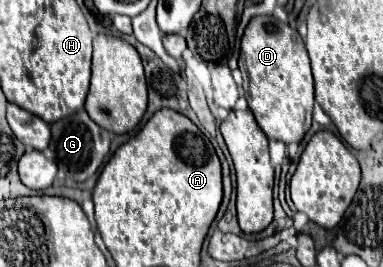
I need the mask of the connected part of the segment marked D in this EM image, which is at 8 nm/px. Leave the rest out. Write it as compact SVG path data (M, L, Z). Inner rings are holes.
M254 17L248 23L248 29L244 31L240 43L238 68L242 73L242 87L246 94L248 107L260 129L266 133L268 139L278 139L288 143L298 143L306 135L306 131L312 125L312 107L314 107L314 81L310 73L310 59L304 47L302 37L296 29L292 29L288 23L278 21L276 17Z

